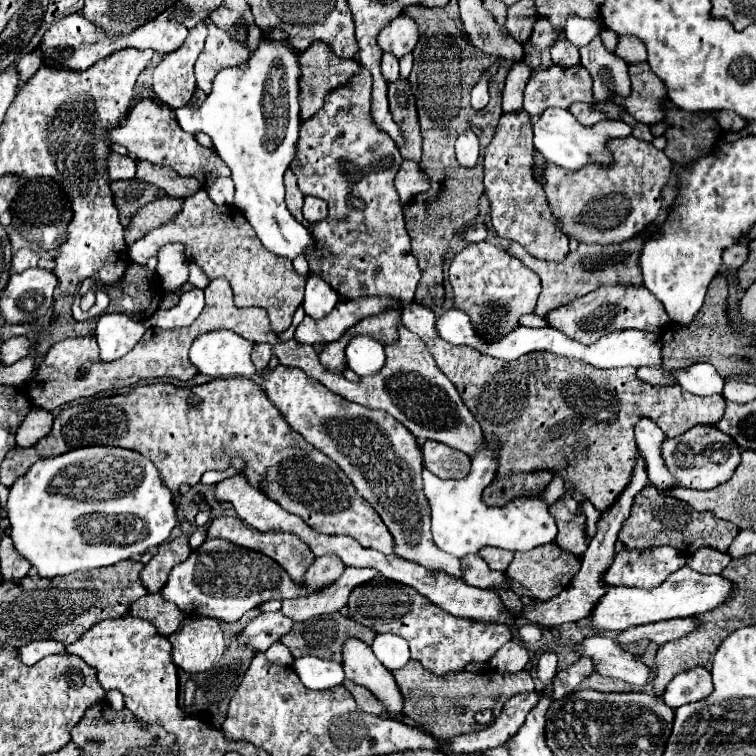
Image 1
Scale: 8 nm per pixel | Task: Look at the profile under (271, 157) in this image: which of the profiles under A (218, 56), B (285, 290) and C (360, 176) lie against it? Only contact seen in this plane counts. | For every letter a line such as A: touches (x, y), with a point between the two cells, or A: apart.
A: touches (226, 67)
B: touches (257, 236)
C: touches (297, 144)

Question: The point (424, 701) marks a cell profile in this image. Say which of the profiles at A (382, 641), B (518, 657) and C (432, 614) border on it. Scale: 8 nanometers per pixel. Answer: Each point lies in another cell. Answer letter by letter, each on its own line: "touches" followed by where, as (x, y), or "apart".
A: touches (401, 667)
B: touches (505, 672)
C: touches (431, 672)

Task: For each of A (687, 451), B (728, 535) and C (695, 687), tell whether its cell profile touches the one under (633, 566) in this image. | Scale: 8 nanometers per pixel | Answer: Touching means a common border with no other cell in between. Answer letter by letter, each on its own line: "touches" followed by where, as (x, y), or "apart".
A: apart
B: touches (652, 547)
C: apart

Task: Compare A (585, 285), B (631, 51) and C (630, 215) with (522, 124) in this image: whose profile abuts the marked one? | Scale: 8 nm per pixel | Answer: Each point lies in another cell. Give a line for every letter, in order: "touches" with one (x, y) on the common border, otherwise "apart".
A: touches (538, 257)
B: apart
C: touches (552, 213)

